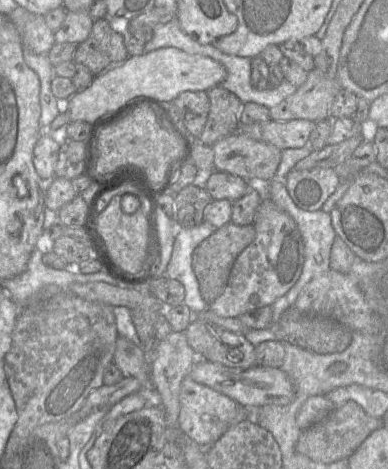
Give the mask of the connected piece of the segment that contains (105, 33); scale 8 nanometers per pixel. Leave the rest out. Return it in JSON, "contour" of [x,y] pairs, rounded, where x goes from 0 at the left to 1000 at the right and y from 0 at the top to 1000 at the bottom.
{"contour":[[[273,38],[242,45],[219,87],[198,98],[188,132],[214,139],[245,162],[332,122],[317,62],[291,62]]]}

